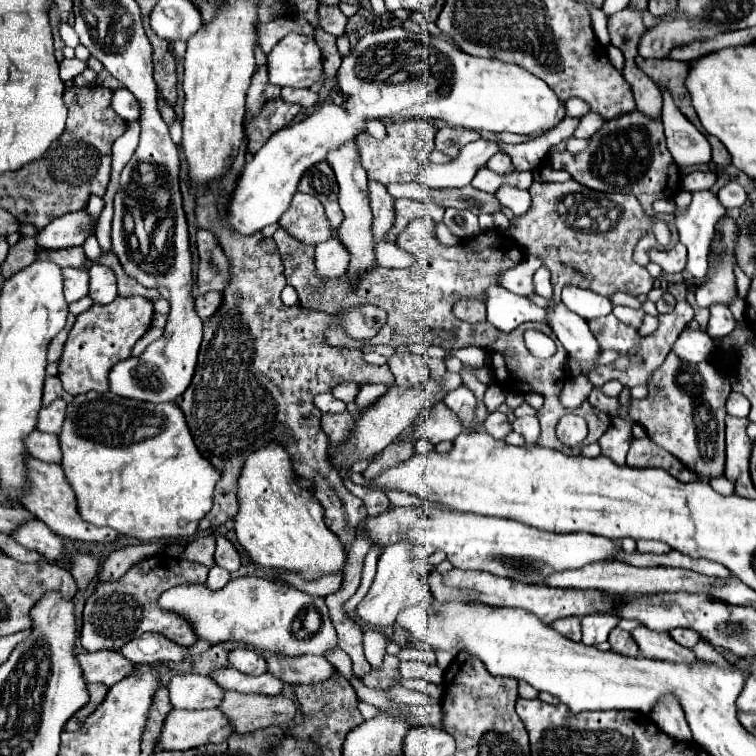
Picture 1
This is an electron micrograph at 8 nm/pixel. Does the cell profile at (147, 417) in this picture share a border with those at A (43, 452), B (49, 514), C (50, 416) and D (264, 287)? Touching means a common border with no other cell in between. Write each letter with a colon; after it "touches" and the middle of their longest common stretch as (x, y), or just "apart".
A: touches (60, 449)
B: touches (78, 510)
C: touches (63, 419)
D: touches (202, 455)

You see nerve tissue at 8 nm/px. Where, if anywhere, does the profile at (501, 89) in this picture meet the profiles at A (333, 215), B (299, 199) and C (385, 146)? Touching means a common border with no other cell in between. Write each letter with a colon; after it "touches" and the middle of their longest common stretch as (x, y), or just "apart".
A: touches (306, 170)
B: touches (288, 206)
C: touches (413, 118)

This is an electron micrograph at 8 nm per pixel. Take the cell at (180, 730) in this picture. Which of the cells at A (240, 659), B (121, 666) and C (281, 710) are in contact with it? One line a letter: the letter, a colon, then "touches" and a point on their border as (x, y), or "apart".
A: apart
B: apart
C: touches (227, 718)

